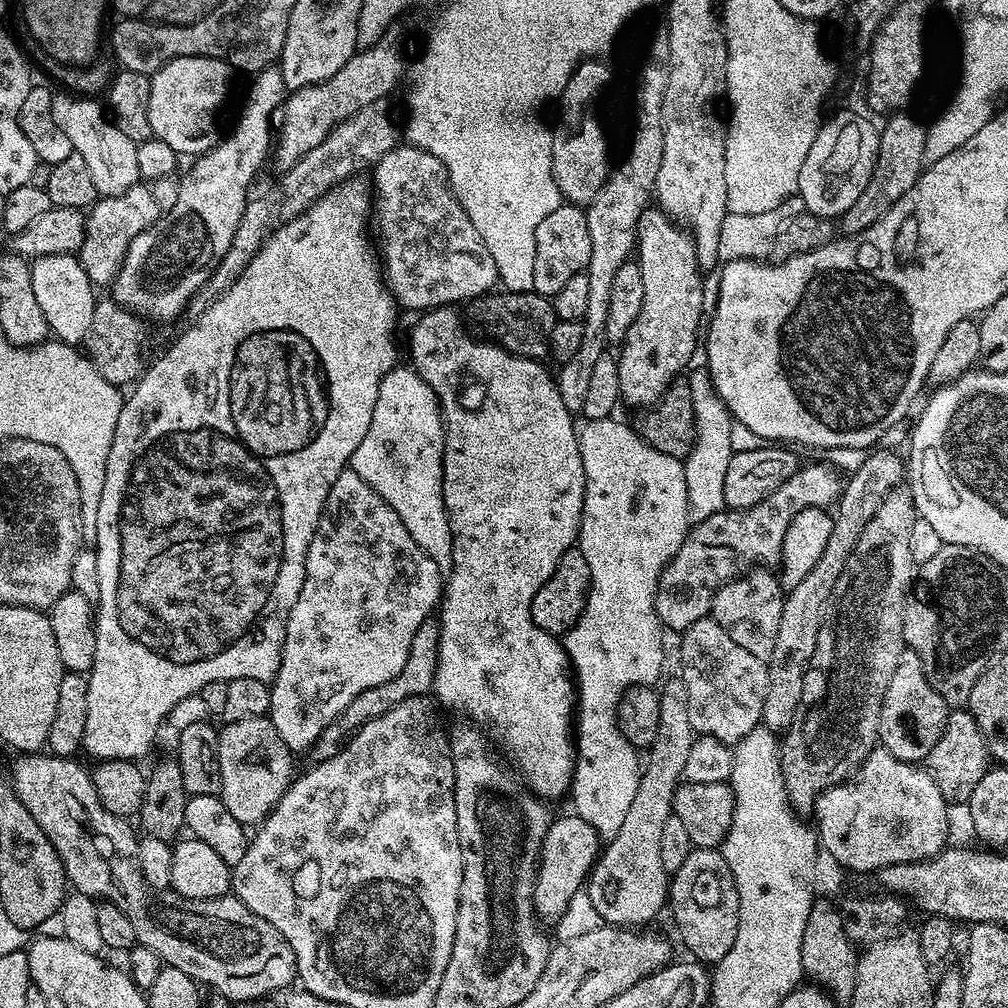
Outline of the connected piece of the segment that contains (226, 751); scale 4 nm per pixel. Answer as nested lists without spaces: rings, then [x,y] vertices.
[[[268,716],[242,718],[238,722],[227,722],[223,727],[219,729],[218,742],[218,766],[222,770],[219,798],[240,824],[259,825],[282,799],[294,779],[293,753],[288,751]]]

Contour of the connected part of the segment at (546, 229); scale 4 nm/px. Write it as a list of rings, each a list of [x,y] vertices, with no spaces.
[[[562,202],[558,210],[546,214],[534,233],[534,289],[554,298],[574,274],[585,271],[590,262],[590,226],[581,205]]]

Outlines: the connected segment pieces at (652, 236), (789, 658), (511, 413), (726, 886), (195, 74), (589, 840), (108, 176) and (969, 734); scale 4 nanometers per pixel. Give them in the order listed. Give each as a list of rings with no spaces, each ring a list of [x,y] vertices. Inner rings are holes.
[[[649,206],[642,214],[640,224],[636,228],[634,252],[642,270],[642,310],[638,318],[634,318],[634,326],[630,326],[622,342],[621,348],[624,349],[618,352],[616,365],[621,401],[625,405],[628,403],[651,406],[668,391],[672,381],[685,371],[690,354],[694,353],[696,336],[702,330],[700,322],[705,319],[703,294],[706,284],[700,281],[702,269],[696,261],[696,251],[691,236],[659,206]]]
[[[879,448],[869,451],[865,455],[869,456],[861,462],[860,469],[849,480],[847,477],[840,493],[838,507],[834,512],[835,524],[826,550],[823,551],[810,574],[785,595],[782,606],[782,622],[778,630],[778,638],[774,641],[774,654],[766,662],[768,666],[768,693],[764,703],[762,723],[771,732],[783,733],[792,725],[792,720],[798,714],[798,709],[801,707],[800,699],[803,698],[804,692],[806,696],[804,671],[807,670],[808,663],[811,660],[813,663],[814,657],[817,655],[816,643],[818,642],[818,630],[822,622],[824,607],[828,605],[830,594],[834,590],[850,554],[856,549],[856,543],[866,522],[870,522],[870,518],[874,518],[880,503],[905,483],[905,457],[901,453],[899,456],[898,453],[891,452],[888,448]]]
[[[441,306],[425,311],[424,316],[412,328],[412,360],[411,367],[434,390],[440,400],[444,418],[444,505],[448,511],[448,521],[452,531],[452,570],[447,573],[446,583],[442,588],[442,599],[438,605],[440,621],[440,641],[438,642],[438,662],[432,683],[435,699],[461,712],[461,717],[467,718],[473,725],[479,726],[490,737],[493,745],[501,744],[508,751],[510,759],[516,763],[516,768],[525,776],[527,787],[545,801],[553,802],[560,795],[567,793],[572,786],[574,771],[574,680],[572,662],[568,659],[568,651],[557,637],[551,636],[546,630],[539,628],[532,620],[532,603],[534,594],[554,574],[554,566],[558,566],[558,558],[566,554],[577,543],[580,535],[580,523],[584,513],[584,487],[586,474],[582,466],[580,453],[580,438],[577,425],[572,425],[573,413],[566,410],[566,402],[562,402],[560,385],[543,367],[543,363],[527,360],[525,356],[514,356],[495,342],[475,344],[464,333],[464,324],[460,321],[457,309],[452,306]]]
[[[693,847],[686,862],[671,873],[668,898],[681,942],[697,961],[715,965],[734,946],[734,938],[738,938],[738,890],[723,851]]]
[[[187,56],[171,60],[166,66],[152,73],[150,79],[150,126],[155,139],[164,140],[181,157],[195,158],[202,152],[209,152],[222,139],[220,132],[220,111],[228,100],[228,87],[232,84],[233,69],[225,60],[209,56]]]
[[[557,815],[540,849],[540,862],[536,873],[536,885],[532,887],[532,906],[541,921],[555,922],[566,914],[566,906],[574,894],[578,894],[586,884],[593,864],[602,851],[602,837],[580,816]]]
[[[53,95],[54,119],[62,126],[66,138],[70,138],[72,151],[82,154],[94,178],[94,186],[101,197],[126,194],[135,184],[141,183],[138,170],[137,141],[126,138],[111,119],[105,105],[96,98],[73,98],[71,95]]]
[[[966,710],[949,711],[942,738],[938,738],[934,750],[930,750],[926,767],[949,805],[967,805],[970,794],[974,794],[978,782],[982,782],[990,767],[990,757],[986,742],[982,738],[982,730],[978,730],[978,722],[974,722],[970,713]]]

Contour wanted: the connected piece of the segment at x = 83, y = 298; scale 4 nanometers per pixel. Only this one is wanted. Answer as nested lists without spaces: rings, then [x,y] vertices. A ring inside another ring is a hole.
[[[54,253],[33,259],[31,266],[34,294],[38,297],[38,306],[42,306],[42,314],[46,314],[49,333],[66,344],[83,345],[88,338],[90,318],[94,318],[98,296],[92,293],[92,279],[79,259],[72,254]]]

